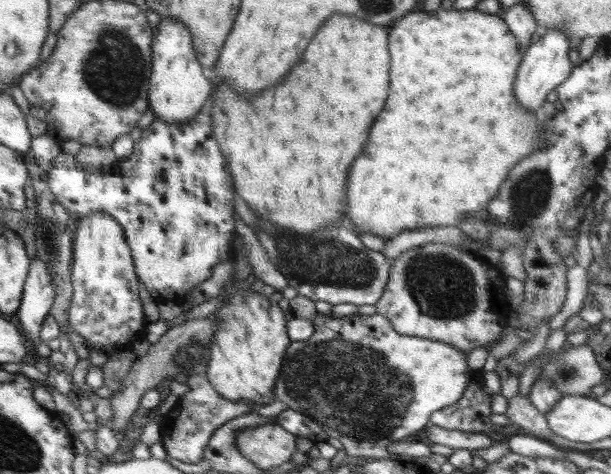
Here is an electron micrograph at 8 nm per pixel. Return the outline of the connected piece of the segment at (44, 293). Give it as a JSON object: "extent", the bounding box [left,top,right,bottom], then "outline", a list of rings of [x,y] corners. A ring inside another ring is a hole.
{"extent":[17,255,56,348],"outline":[[[38,255],[32,259],[31,274],[28,274],[27,282],[24,283],[23,296],[22,307],[17,315],[22,328],[26,330],[24,335],[28,335],[35,348],[42,342],[40,334],[43,324],[51,313],[56,296],[52,276],[48,273],[46,263]]]}

